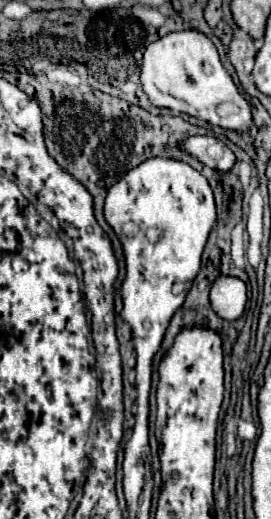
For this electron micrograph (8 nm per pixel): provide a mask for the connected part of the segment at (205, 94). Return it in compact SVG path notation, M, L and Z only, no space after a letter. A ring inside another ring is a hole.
M196 30L172 32L152 42L140 64L140 84L144 94L158 108L186 112L228 130L246 130L252 114L232 76L224 70L216 46Z

